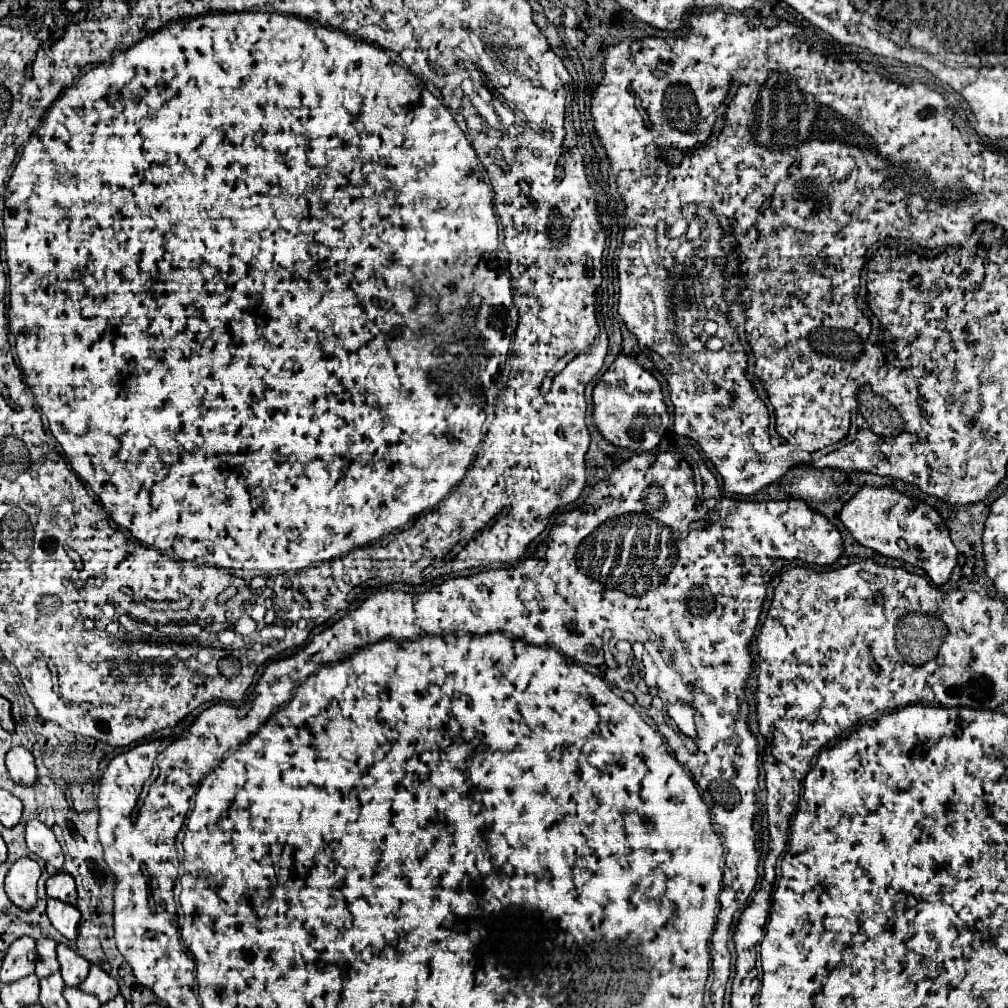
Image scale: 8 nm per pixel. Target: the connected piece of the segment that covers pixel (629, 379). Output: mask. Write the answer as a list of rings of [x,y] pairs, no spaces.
[[[620,354],[612,368],[606,370],[596,384],[594,392],[594,422],[602,436],[616,446],[630,450],[652,450],[658,446],[660,438],[670,426],[668,408],[664,404],[660,382],[644,370],[632,356]]]

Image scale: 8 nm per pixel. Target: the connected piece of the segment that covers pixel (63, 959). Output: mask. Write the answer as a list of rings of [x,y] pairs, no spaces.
[[[58,944],[58,962],[62,966],[60,974],[64,978],[66,986],[80,986],[80,982],[84,982],[88,978],[90,972],[90,962],[84,960],[82,956],[78,956],[74,950],[70,950],[66,944]]]

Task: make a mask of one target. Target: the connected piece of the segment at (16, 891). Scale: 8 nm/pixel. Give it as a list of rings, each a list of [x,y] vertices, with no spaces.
[[[20,858],[12,864],[12,870],[8,870],[6,894],[20,910],[32,910],[36,906],[36,882],[40,874],[40,866],[32,858]]]

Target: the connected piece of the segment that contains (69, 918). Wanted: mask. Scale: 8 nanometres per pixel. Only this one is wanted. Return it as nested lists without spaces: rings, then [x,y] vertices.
[[[48,900],[48,918],[52,922],[52,926],[66,936],[68,940],[76,940],[78,938],[78,930],[80,930],[80,912],[76,906],[66,904],[66,902],[56,902],[56,900]]]

